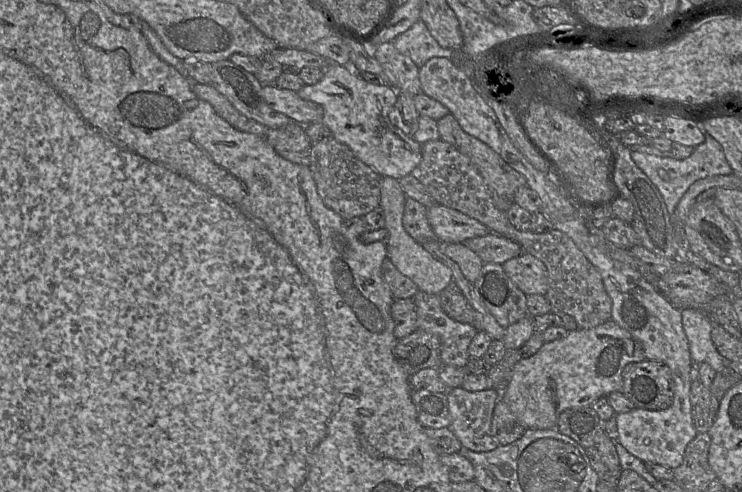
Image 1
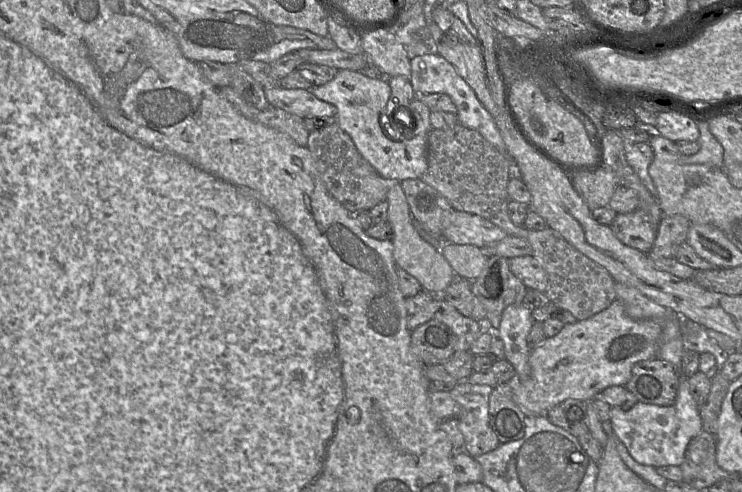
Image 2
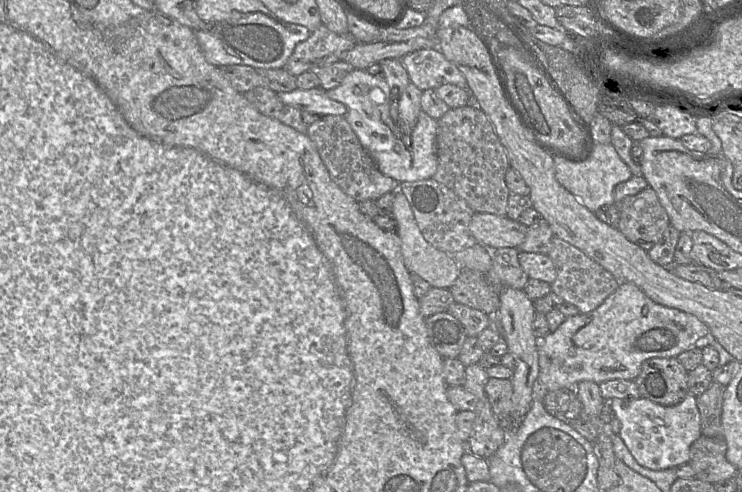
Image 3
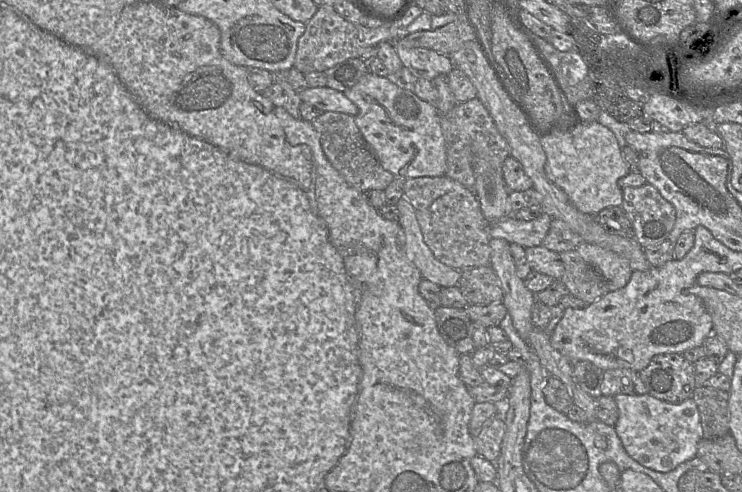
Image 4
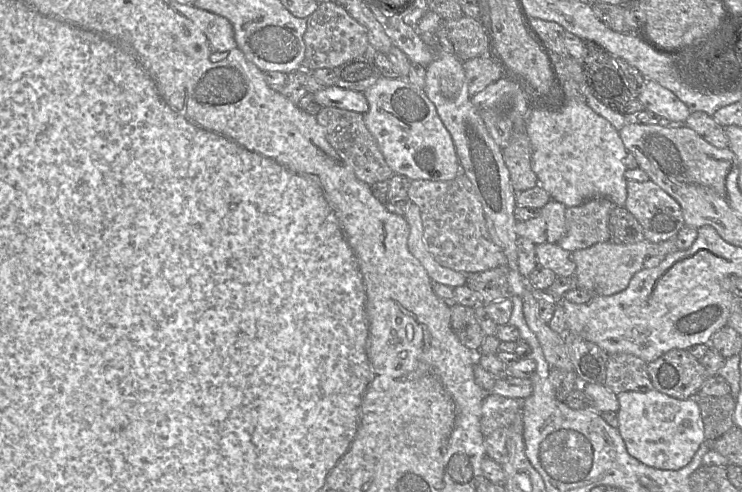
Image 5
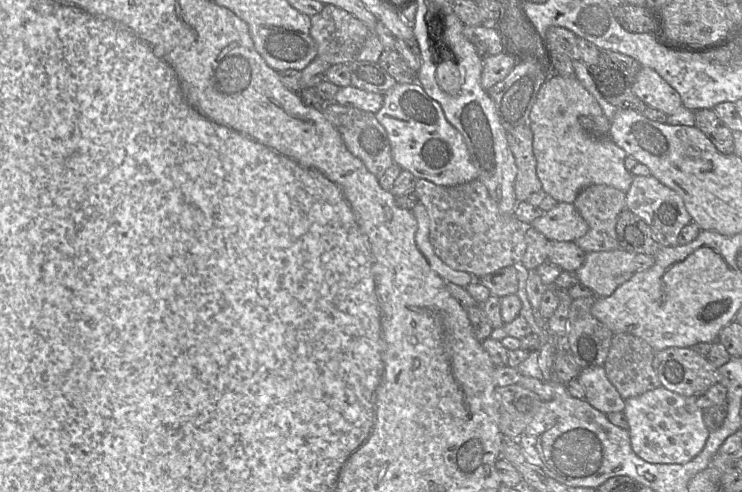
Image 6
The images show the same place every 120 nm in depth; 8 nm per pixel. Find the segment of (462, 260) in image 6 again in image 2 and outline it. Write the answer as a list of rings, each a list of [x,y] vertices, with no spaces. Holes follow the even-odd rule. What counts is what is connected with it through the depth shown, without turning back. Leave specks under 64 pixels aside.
[[[406,179],[400,184],[413,219],[433,237],[442,238],[449,225],[449,214],[455,210],[449,201],[421,179]]]

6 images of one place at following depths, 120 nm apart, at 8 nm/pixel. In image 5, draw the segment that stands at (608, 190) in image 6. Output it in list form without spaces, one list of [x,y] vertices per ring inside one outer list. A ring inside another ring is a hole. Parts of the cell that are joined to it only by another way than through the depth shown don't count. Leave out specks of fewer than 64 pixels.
[[[593,198],[579,206],[566,208],[566,234],[557,244],[574,252],[610,241],[608,218],[614,207],[607,198]]]

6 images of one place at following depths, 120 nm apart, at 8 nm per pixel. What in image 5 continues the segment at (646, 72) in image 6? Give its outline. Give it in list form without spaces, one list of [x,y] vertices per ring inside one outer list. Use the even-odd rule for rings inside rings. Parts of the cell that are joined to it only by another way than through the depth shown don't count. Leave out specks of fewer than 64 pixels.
[[[647,80],[644,90],[637,96],[644,109],[671,123],[685,123],[691,114],[689,108],[670,90],[654,80]]]

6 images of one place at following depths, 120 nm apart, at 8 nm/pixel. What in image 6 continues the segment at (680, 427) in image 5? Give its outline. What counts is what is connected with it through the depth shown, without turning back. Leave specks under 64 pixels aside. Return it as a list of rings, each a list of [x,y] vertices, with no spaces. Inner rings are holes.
[[[663,386],[625,400],[623,413],[628,421],[634,453],[653,464],[685,464],[703,449],[710,431],[704,424],[702,410],[687,404],[684,396]]]

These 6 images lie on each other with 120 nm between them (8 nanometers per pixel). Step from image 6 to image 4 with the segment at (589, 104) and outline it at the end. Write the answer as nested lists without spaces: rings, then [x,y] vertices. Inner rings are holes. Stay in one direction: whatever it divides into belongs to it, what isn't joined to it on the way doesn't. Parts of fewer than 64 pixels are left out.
[[[598,121],[582,122],[577,128],[540,137],[546,153],[544,171],[582,213],[596,216],[607,207],[621,206],[622,189],[617,182],[630,173],[614,133]]]

